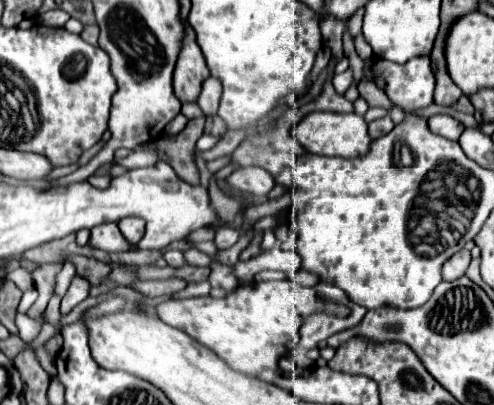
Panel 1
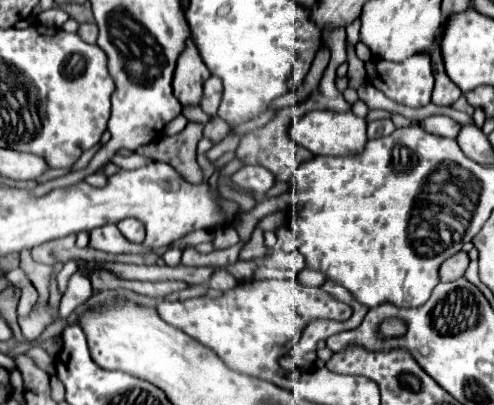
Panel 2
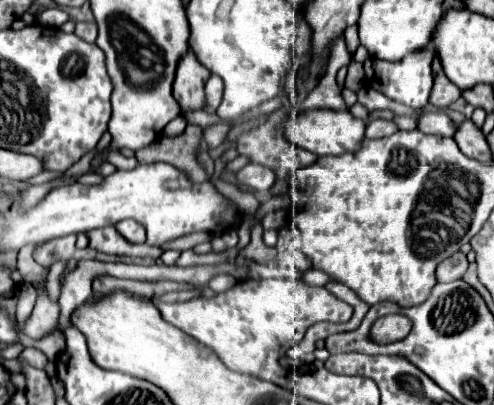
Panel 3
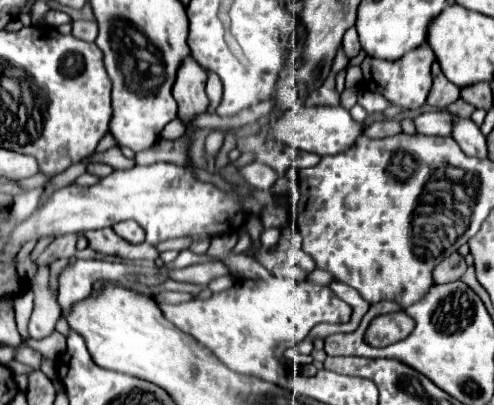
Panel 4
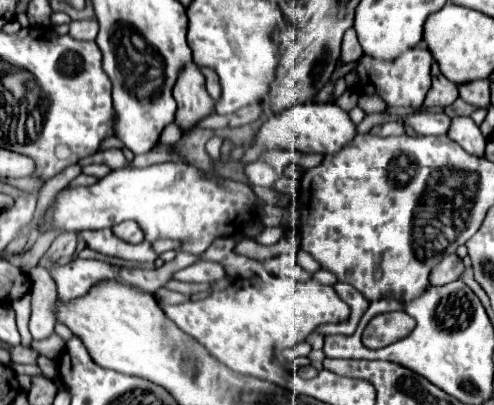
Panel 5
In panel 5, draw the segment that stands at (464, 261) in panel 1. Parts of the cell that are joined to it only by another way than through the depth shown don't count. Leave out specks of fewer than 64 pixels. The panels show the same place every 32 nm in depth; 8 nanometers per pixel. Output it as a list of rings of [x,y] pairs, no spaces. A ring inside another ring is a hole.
[[[458,254],[444,256],[444,260],[432,270],[430,284],[432,286],[442,286],[442,284],[454,282],[462,276],[462,272],[464,272],[464,262],[458,258]]]

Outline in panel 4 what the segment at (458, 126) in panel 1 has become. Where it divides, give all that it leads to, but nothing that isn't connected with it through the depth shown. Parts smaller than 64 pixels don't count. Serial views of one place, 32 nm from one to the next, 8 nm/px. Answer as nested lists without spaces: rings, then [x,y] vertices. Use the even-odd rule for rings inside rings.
[[[446,110],[422,112],[414,118],[416,132],[432,134],[432,136],[450,136],[452,134],[452,116]]]

